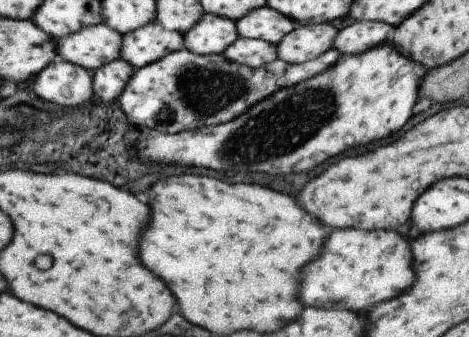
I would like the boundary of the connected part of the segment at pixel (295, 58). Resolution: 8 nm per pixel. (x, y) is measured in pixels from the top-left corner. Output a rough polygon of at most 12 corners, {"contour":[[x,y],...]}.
{"contour":[[308,23],[276,45],[288,64],[313,60],[332,48],[338,30]]}

